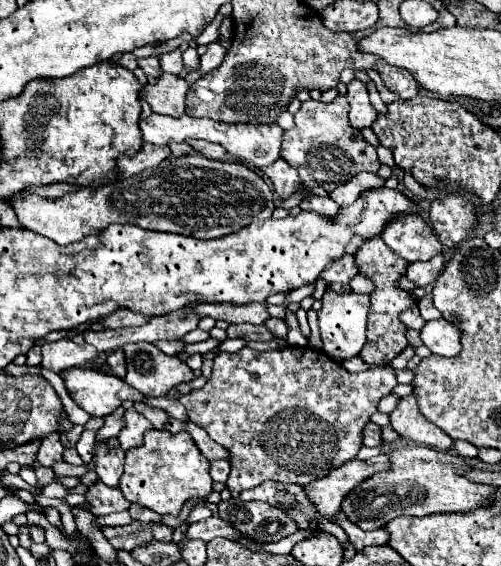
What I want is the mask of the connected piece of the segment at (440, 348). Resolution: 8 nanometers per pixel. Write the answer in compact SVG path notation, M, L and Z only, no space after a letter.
M445 319L427 321L421 329L421 341L431 349L431 353L441 357L455 357L461 351L459 331Z

